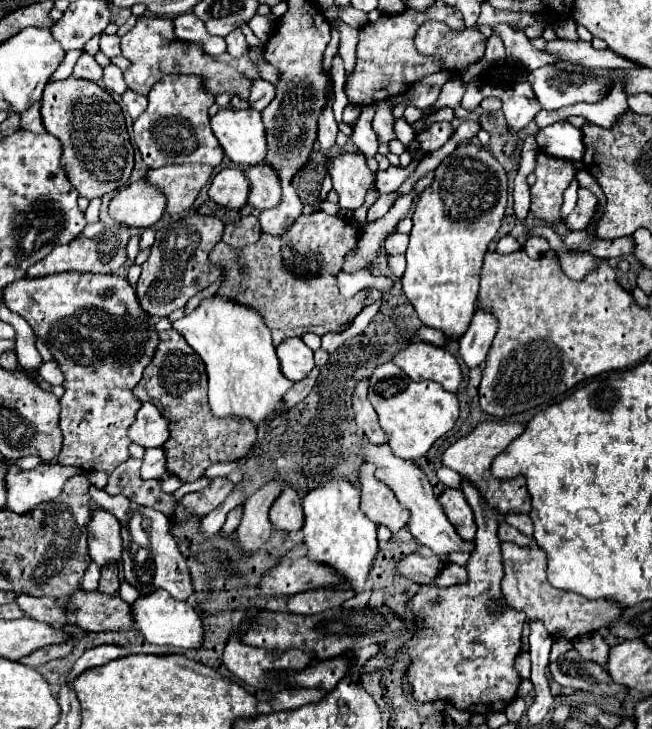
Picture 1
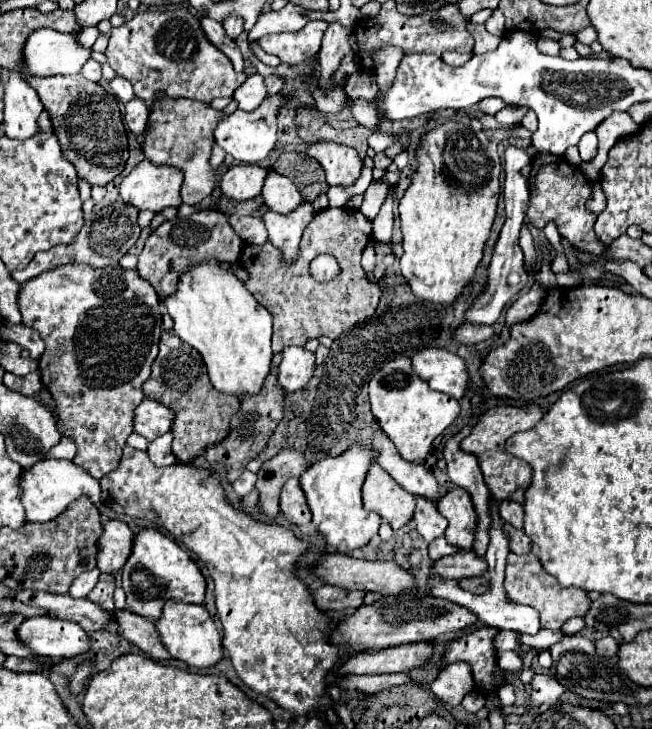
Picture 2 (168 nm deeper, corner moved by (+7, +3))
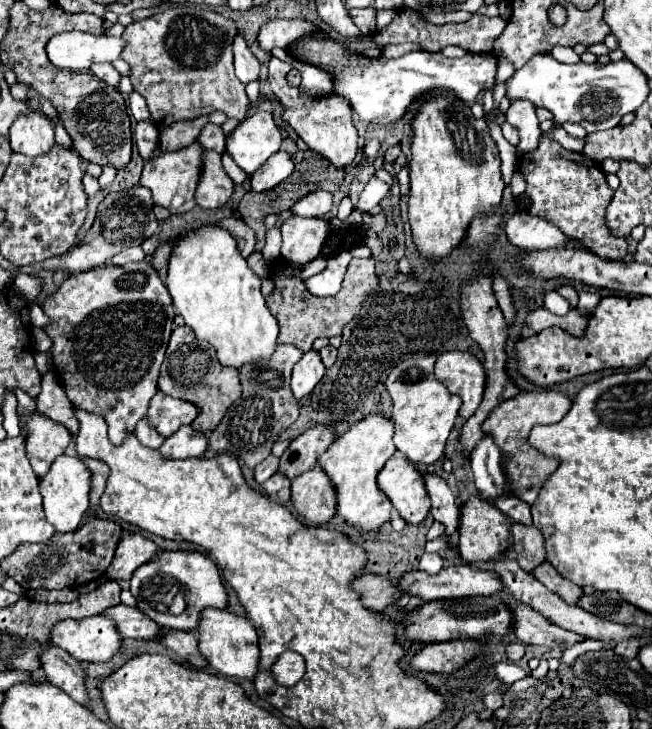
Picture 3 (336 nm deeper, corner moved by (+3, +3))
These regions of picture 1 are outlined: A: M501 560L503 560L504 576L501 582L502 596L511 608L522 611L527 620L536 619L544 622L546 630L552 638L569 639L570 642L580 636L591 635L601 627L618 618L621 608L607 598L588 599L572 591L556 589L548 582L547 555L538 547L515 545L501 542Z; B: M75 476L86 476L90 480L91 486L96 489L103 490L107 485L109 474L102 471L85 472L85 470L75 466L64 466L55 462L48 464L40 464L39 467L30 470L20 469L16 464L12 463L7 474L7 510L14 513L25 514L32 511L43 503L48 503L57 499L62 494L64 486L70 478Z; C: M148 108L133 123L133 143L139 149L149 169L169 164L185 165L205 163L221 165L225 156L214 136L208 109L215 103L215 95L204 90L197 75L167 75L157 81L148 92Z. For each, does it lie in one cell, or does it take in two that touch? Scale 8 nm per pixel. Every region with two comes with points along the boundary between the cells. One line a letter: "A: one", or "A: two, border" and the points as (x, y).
A: one
B: one
C: one

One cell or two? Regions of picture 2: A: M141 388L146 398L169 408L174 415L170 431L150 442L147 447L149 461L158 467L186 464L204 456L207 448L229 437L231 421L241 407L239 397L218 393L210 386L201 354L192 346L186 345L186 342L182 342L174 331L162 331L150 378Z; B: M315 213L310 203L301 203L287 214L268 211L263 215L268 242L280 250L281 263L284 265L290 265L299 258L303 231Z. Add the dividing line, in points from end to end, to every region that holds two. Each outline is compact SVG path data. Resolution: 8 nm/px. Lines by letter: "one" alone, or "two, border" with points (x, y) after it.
A: two, border (170, 430), (172, 436), (170, 448), (176, 462)
B: one

